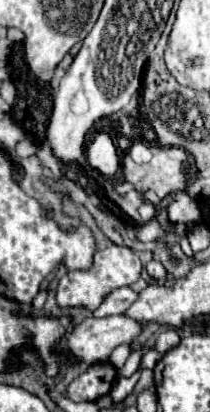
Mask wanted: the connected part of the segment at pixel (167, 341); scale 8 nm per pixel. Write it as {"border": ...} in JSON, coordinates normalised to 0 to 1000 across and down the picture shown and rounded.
{"border":[[[795,799],[795,803],[776,803],[776,808],[748,818],[738,847],[748,847],[757,857],[795,857],[814,842],[833,842],[833,833],[852,833],[852,813],[843,813],[843,803]]]}

